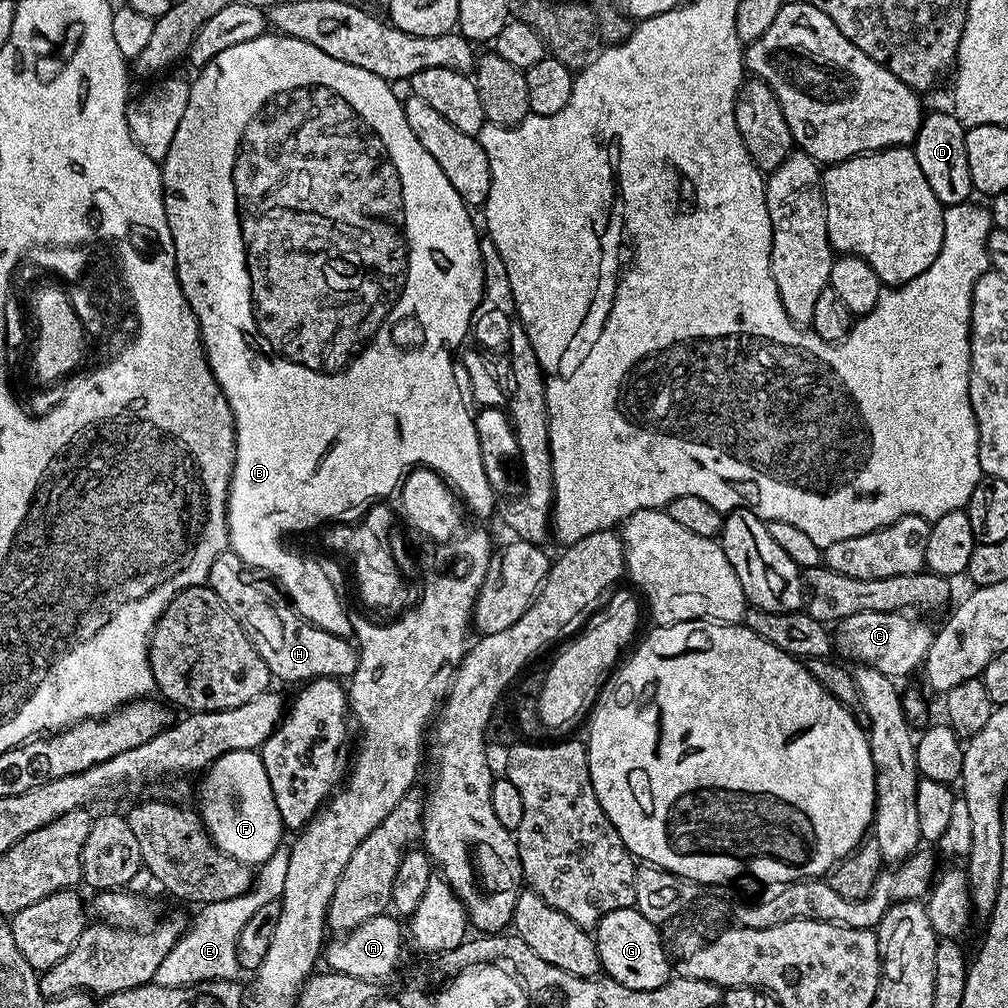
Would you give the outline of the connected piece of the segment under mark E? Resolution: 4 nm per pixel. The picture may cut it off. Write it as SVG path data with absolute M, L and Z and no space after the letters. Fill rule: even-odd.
M281 844L278 850L257 869L252 889L244 892L238 898L227 899L224 902L205 904L200 912L212 916L212 920L198 923L192 931L185 931L176 941L170 954L162 960L155 970L153 983L170 988L180 988L182 985L198 984L206 980L237 979L240 974L237 952L239 936L248 920L270 901L279 900L285 890L286 875L290 866L291 847Z

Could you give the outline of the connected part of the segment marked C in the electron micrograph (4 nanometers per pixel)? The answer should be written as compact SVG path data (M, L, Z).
M896 611L862 612L846 617L834 628L835 651L841 652L845 656L843 657L845 661L857 660L855 662L857 665L882 670L882 674L887 676L893 678L908 676L915 668L917 671L923 665L934 635L933 625L928 625L926 621L919 620L916 616L920 617L907 611Z

